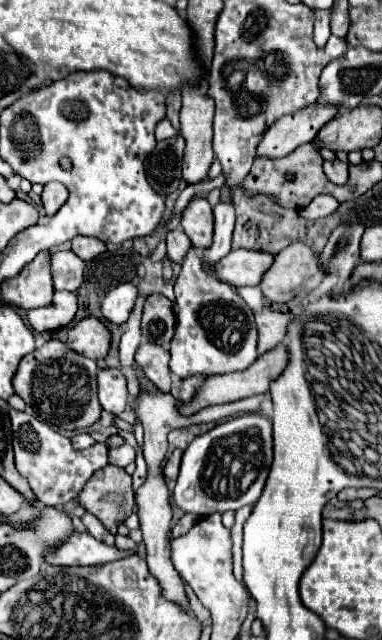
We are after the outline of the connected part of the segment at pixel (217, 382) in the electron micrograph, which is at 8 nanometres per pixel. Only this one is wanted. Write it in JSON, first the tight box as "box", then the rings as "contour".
{"box":[181,346,289,414],"contour":[[[277,346],[269,352],[265,352],[263,356],[259,356],[249,368],[245,368],[243,372],[229,372],[229,374],[223,374],[223,376],[209,376],[205,380],[205,384],[199,388],[199,392],[195,394],[193,402],[191,404],[181,404],[181,412],[183,414],[195,414],[199,412],[201,408],[205,406],[213,406],[213,404],[225,404],[225,402],[235,402],[235,400],[241,400],[241,398],[247,398],[247,396],[255,396],[255,394],[263,394],[263,392],[269,392],[269,384],[273,380],[277,380],[277,376],[281,376],[285,364],[289,360],[289,352],[287,352],[287,346]]]}

